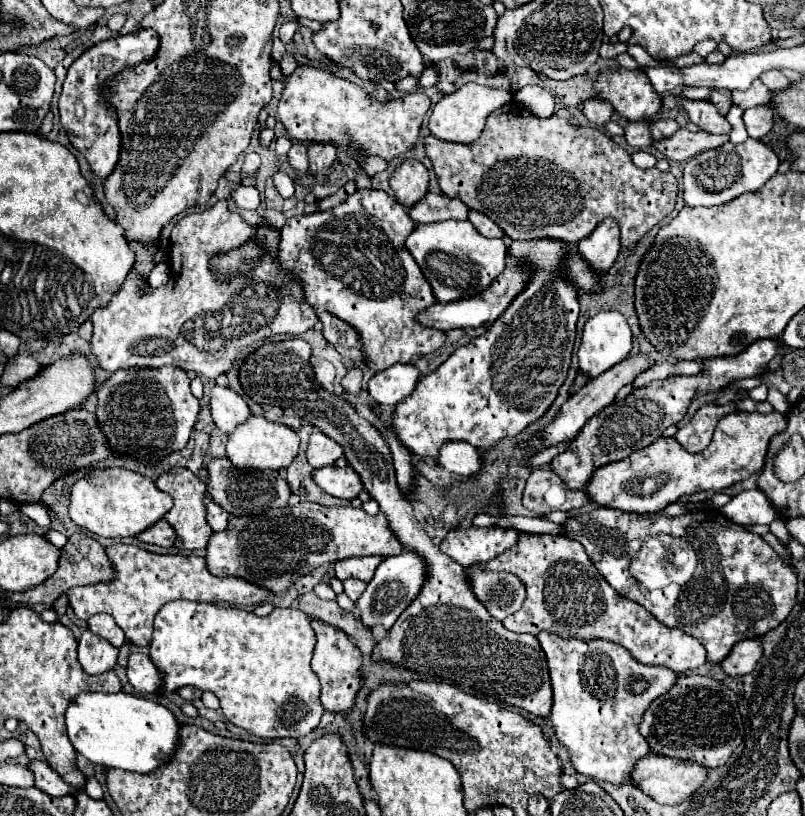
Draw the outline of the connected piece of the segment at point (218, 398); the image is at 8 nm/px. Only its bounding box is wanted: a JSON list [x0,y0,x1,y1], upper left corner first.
[211,386,251,432]

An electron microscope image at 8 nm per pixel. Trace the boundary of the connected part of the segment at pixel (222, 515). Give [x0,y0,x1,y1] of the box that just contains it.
[207,500,229,532]

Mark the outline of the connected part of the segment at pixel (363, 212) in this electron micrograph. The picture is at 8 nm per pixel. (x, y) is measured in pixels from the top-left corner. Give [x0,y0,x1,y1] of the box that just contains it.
[279,188,445,372]

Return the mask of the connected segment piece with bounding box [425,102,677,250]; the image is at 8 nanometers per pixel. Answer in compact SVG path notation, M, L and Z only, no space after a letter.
M509 102L503 108L495 110L489 118L487 124L483 128L481 138L475 144L455 144L455 142L443 142L435 136L427 136L425 138L425 148L427 148L427 156L433 162L433 168L439 176L439 186L441 192L449 198L459 198L461 202L465 202L471 210L483 212L485 216L489 216L495 224L499 224L499 228L503 228L503 232L511 238L511 240L533 240L539 236L557 236L561 240L567 240L569 244L577 244L579 240L587 238L605 218L613 218L617 220L619 228L621 228L621 248L623 250L631 250L637 246L637 242L643 238L643 234L647 234L657 222L661 222L665 216L669 216L675 208L675 198L677 198L677 182L673 178L671 172L661 172L657 168L649 168L649 170L641 170L633 164L631 154L627 150L623 150L613 138L609 138L607 132L599 130L599 128L589 128L589 126L571 126L565 118L559 118L557 114L553 114L551 118L537 118L533 116L521 102Z

